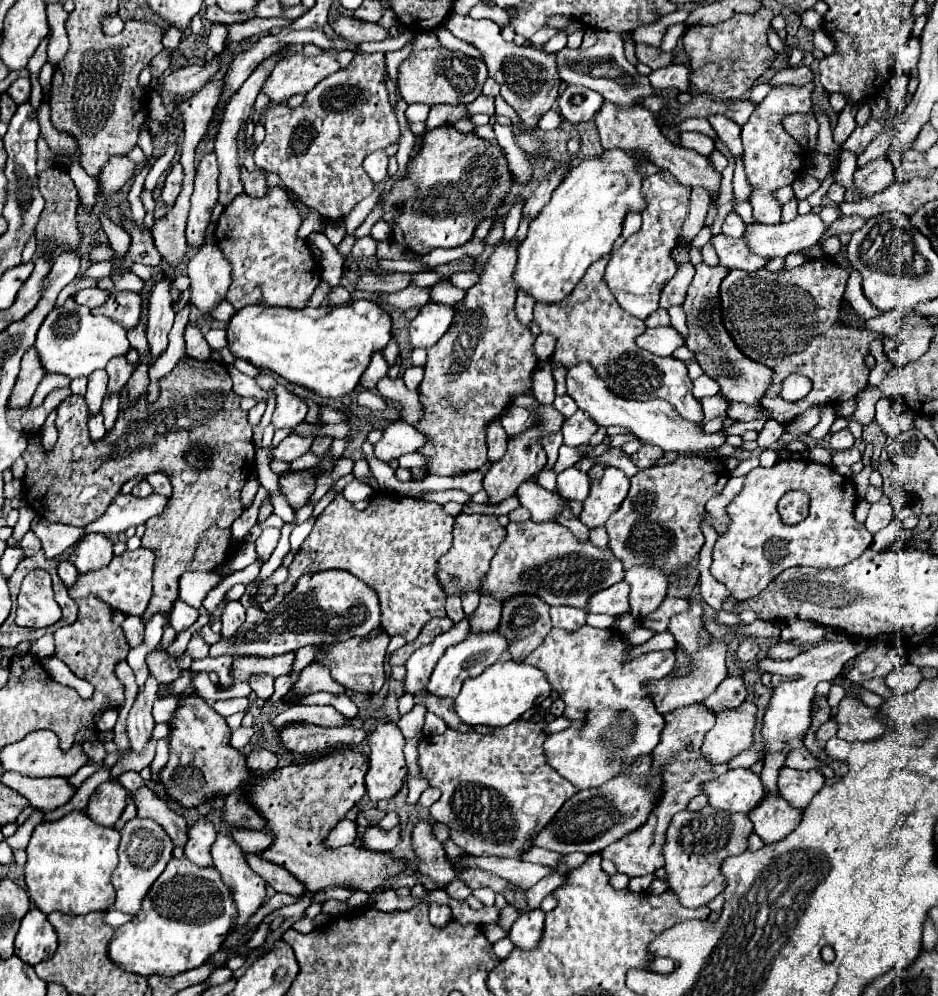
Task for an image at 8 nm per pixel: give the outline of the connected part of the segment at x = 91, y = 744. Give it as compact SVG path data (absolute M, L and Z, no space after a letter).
M86 741L84 743L84 751L88 753L88 757L92 761L102 761L106 757L106 751L104 751L104 747L102 747L100 741Z

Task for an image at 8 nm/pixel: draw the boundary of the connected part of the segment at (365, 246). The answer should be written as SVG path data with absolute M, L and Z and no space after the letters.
M362 237L362 239L356 239L350 255L356 257L356 259L368 259L368 257L374 255L374 251L376 251L374 239L372 237Z

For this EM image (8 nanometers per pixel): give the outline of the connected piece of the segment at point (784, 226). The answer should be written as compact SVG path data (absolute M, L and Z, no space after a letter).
M808 213L798 215L790 223L748 223L744 225L744 239L752 253L758 253L764 259L774 259L812 247L824 231L826 225L822 219L816 213Z

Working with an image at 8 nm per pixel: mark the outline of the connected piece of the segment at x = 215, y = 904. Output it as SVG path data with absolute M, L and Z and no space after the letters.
M172 857L142 899L142 909L132 921L114 929L108 955L112 963L130 973L174 977L200 967L218 951L234 927L234 917L234 901L216 869L196 867L186 857Z

